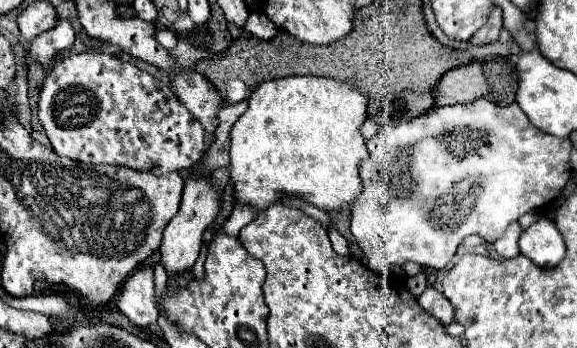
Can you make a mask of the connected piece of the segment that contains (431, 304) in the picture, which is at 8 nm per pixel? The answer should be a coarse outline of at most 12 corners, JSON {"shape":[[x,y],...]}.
{"shape":[[437,288],[417,298],[425,312],[443,324],[453,322],[453,306]]}

